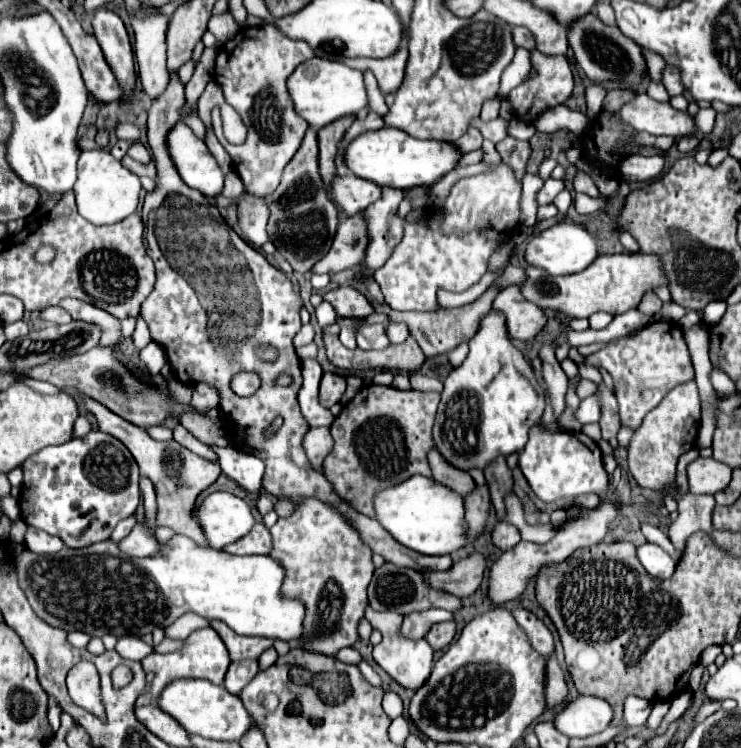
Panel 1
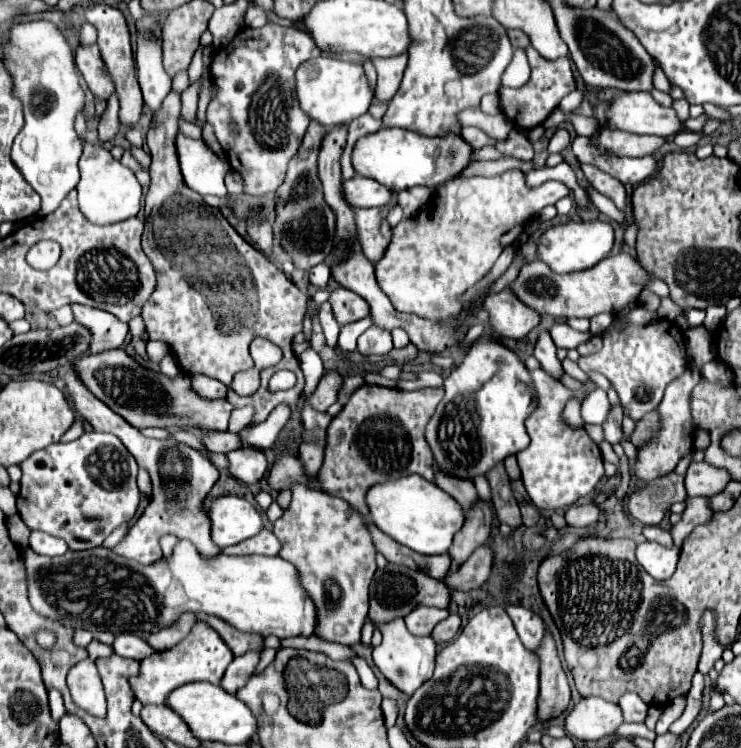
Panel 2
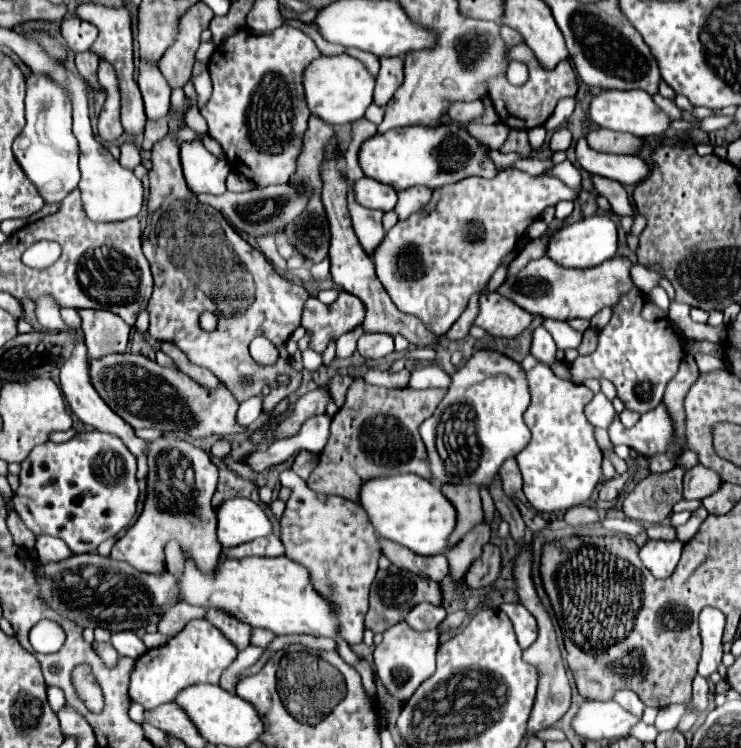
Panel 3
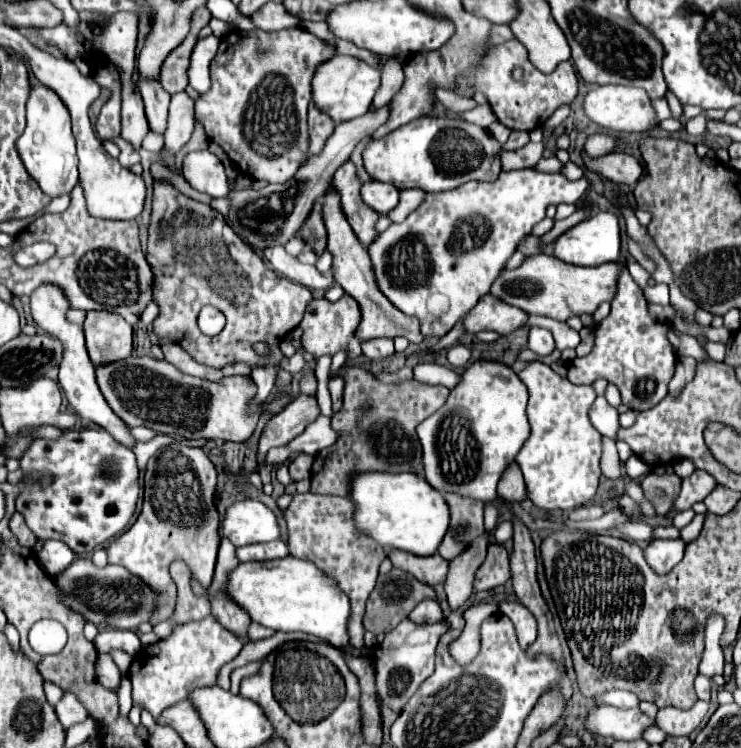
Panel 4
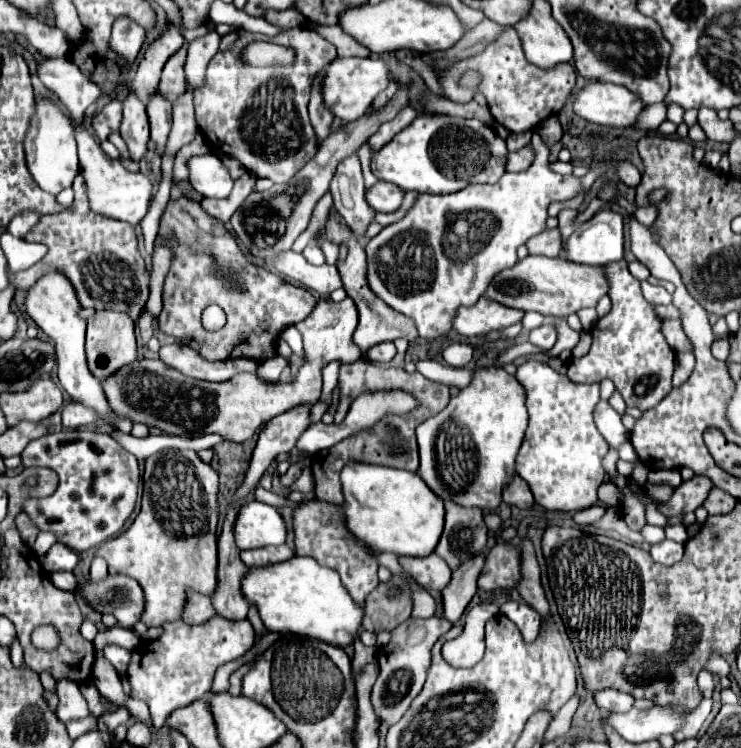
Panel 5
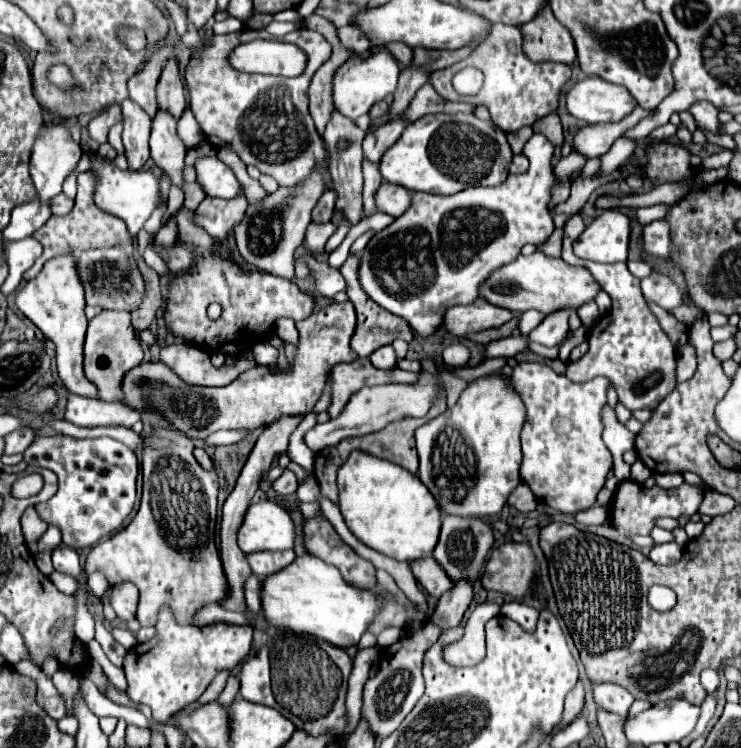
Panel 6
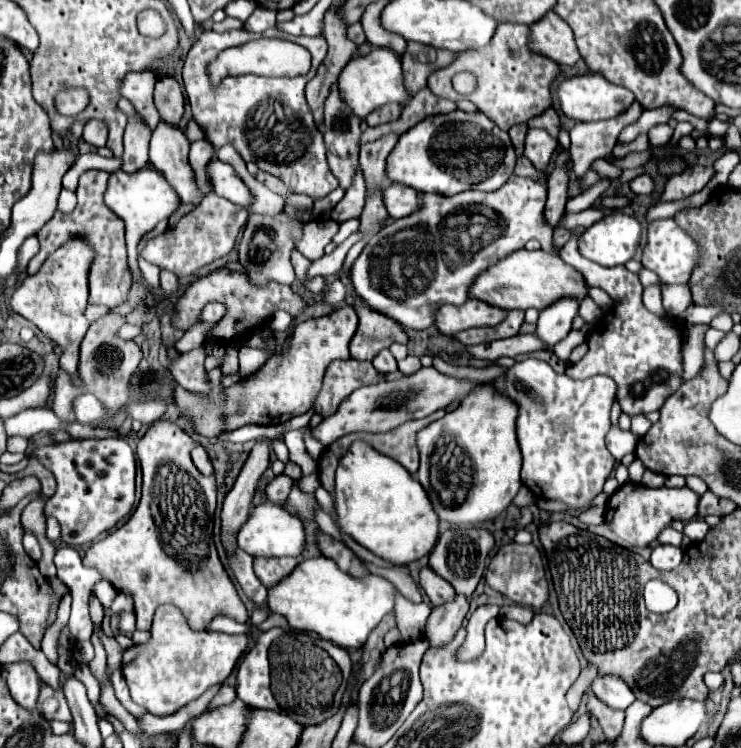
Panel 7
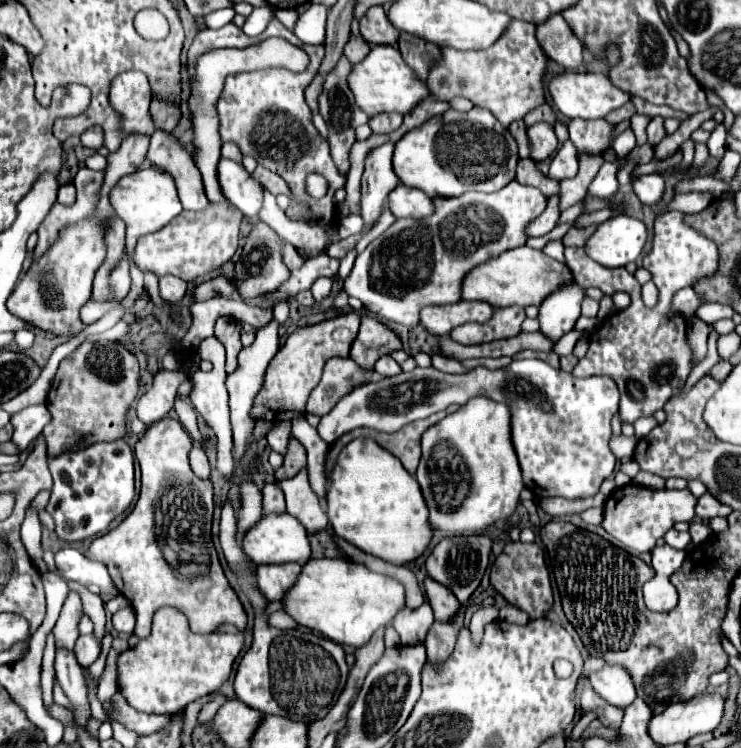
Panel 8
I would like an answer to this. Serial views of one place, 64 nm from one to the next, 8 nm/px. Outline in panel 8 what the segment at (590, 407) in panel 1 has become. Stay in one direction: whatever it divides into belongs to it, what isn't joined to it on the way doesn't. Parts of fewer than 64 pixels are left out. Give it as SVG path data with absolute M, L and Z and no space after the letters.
M612 436L612 444L610 444L610 448L612 448L612 452L614 452L614 456L620 460L620 458L630 458L632 456L632 452L634 452L634 446L636 446L636 440L638 438L626 438L626 436Z

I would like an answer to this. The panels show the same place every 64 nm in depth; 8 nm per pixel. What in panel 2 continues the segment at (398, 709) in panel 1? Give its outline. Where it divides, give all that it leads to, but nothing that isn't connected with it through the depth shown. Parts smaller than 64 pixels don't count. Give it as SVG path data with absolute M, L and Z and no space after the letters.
M382 700L382 712L384 712L386 726L388 726L388 728L392 728L392 726L396 724L396 716L398 716L396 702L394 702L394 700Z

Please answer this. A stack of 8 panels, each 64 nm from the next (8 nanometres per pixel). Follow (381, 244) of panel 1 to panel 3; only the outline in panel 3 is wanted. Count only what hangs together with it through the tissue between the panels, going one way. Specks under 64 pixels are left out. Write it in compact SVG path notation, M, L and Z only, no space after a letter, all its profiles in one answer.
M348 188L348 212L350 212L350 218L352 218L352 226L354 226L354 232L362 244L362 248L372 254L374 248L382 242L384 238L384 228L382 228L382 212L376 210L370 210L370 208L364 208L356 202L354 198L354 190Z

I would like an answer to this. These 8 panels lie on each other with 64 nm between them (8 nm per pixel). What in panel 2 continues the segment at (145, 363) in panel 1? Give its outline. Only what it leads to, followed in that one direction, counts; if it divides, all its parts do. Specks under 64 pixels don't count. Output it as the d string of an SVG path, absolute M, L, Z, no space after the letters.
M148 341L146 351L149 358L156 364L169 352L169 347L162 341Z

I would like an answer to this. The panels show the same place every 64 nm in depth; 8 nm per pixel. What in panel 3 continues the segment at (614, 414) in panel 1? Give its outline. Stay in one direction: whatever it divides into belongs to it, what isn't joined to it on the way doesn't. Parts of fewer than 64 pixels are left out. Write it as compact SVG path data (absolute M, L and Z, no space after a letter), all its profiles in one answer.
M666 404L656 406L654 410L640 416L634 428L624 428L616 416L610 430L610 440L614 446L626 444L638 454L650 458L656 452L662 454L670 448L670 442L676 440L676 424L666 408Z

